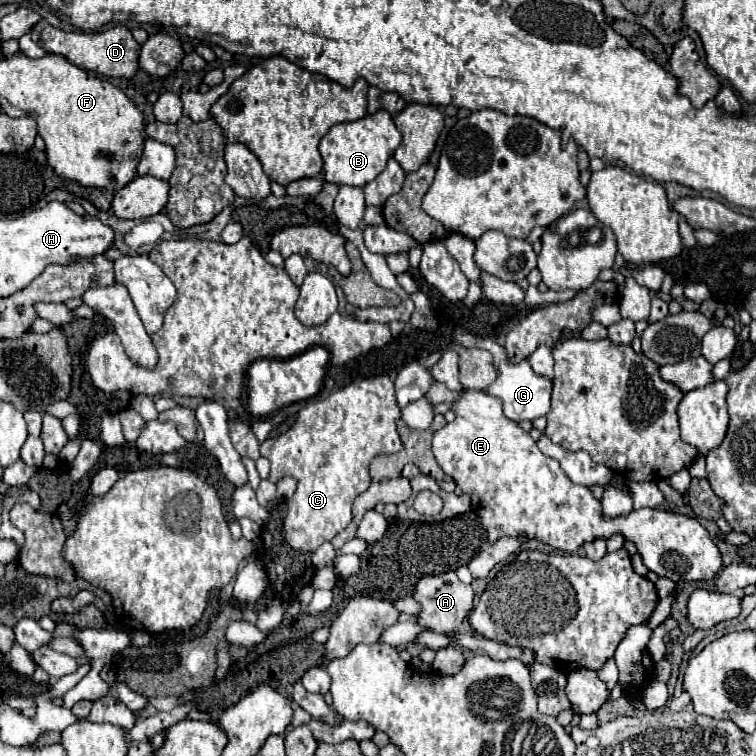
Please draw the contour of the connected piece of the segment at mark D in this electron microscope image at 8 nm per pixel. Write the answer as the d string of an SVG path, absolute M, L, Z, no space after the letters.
M45 26L41 32L41 40L39 46L51 54L61 54L65 56L69 62L73 62L75 66L89 70L89 72L97 72L103 76L113 76L113 78L133 78L139 64L139 44L135 42L135 38L131 36L127 26L115 26L103 32L65 32L53 26Z

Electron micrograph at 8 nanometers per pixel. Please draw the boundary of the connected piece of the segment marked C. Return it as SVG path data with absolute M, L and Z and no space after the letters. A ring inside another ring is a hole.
M373 376L353 382L337 392L331 392L327 398L305 404L295 424L277 438L267 438L261 444L261 456L271 462L269 480L277 484L281 478L293 478L297 482L295 494L287 500L287 516L283 520L285 542L299 552L315 552L323 542L331 542L341 530L349 526L353 520L353 502L359 494L363 494L369 484L369 464L375 456L381 454L397 454L403 450L403 442L397 434L397 420L401 416L401 408L397 406L393 394L393 382L389 376Z

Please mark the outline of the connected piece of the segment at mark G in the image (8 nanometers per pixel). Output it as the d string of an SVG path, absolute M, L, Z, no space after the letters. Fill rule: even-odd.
M455 332L453 334L453 348L461 348L461 346L475 346L475 348L485 348L493 354L493 364L497 368L497 380L487 388L487 392L493 396L499 396L503 400L503 412L509 420L517 422L517 420L535 420L539 416L545 416L549 412L549 398L551 398L551 380L537 376L527 360L521 360L519 364L511 364L505 348L499 346L495 340L491 338L481 338L469 332Z

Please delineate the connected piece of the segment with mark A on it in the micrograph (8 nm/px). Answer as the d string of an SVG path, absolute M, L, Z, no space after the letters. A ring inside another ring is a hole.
M445 572L441 576L427 576L421 578L415 586L413 598L421 604L421 614L417 616L419 622L439 634L457 634L461 630L461 624L465 622L467 614L473 608L473 588L469 584L463 584L455 572Z

